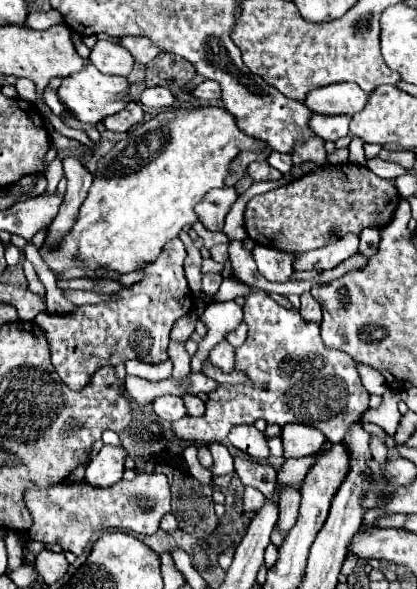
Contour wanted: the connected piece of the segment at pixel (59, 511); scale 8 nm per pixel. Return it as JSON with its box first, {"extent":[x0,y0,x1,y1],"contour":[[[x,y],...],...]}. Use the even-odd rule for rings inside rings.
{"extent":[24,473,170,555],"contour":[[[140,473],[132,481],[118,481],[106,489],[90,489],[84,481],[68,485],[66,481],[46,489],[30,489],[24,497],[28,511],[34,517],[30,537],[42,543],[58,543],[74,555],[82,555],[84,547],[96,531],[124,529],[134,533],[152,535],[158,531],[160,521],[170,513],[170,485],[162,473]],[[144,501],[146,505],[140,505]]]}

